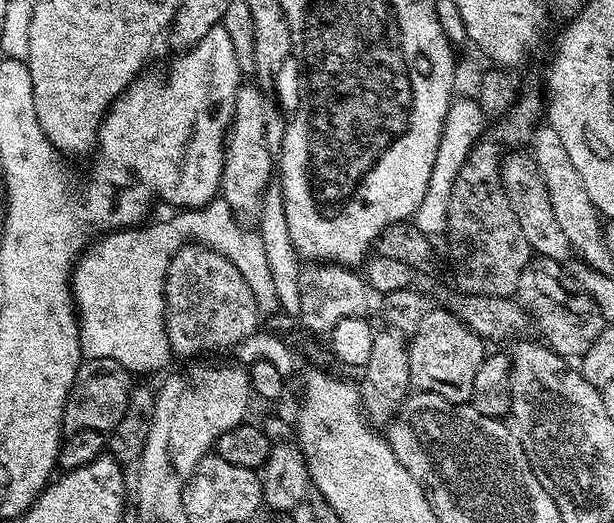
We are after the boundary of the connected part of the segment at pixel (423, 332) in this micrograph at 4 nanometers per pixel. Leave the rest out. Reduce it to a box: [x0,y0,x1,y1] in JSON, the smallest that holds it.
[407,309,486,403]

